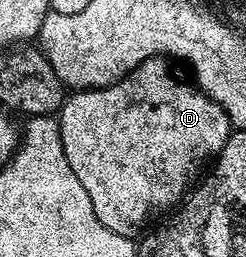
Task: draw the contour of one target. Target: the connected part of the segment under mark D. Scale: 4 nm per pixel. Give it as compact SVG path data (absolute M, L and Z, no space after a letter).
M155 56L139 64L117 84L73 91L59 110L66 162L70 162L70 170L78 174L78 182L86 186L98 222L114 230L114 234L135 237L143 220L150 219L155 212L167 213L175 209L201 175L200 167L207 162L208 156L209 160L219 156L229 138L225 105L201 92L195 83L179 80L171 67L173 65L165 57Z

